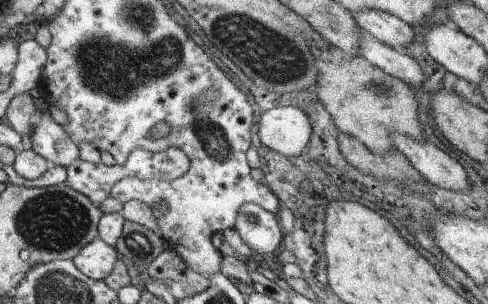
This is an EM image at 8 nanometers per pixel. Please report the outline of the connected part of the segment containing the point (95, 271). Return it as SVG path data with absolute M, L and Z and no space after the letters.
M100 237L85 246L72 260L81 273L94 280L104 280L112 273L119 253Z

